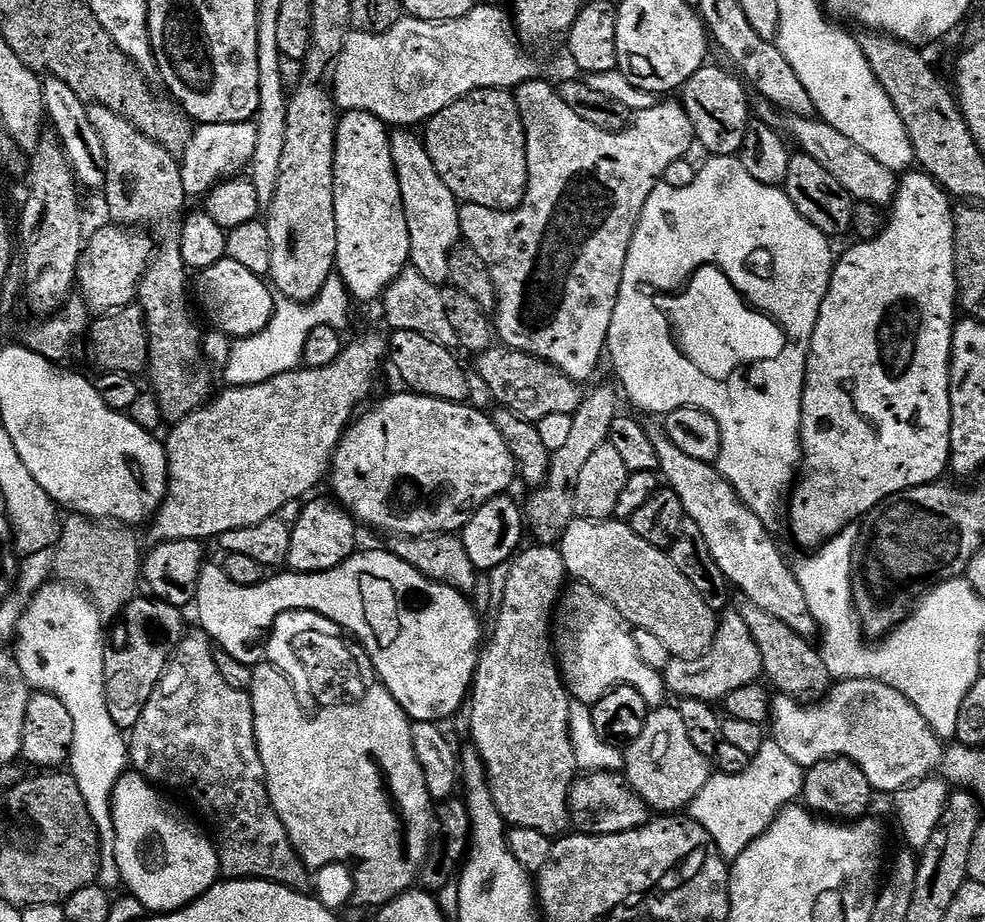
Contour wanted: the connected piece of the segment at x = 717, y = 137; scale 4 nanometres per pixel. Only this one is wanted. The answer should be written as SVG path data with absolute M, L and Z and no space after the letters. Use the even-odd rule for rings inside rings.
M700 68L682 89L682 103L686 114L690 114L699 147L704 147L712 156L736 156L742 146L742 138L746 138L750 119L749 89L735 71L725 68Z

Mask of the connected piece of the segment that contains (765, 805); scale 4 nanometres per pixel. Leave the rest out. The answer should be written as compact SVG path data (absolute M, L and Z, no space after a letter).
M771 738L765 739L762 750L752 757L752 765L737 776L713 774L704 789L689 804L686 812L710 834L725 860L737 860L766 829L774 818L793 802L801 799L805 769L793 762Z

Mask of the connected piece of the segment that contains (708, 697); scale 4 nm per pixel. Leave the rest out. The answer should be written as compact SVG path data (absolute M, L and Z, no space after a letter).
M728 610L719 617L718 628L722 633L717 635L711 648L694 660L672 658L662 668L664 687L676 698L698 698L709 702L722 702L738 686L750 686L764 676L762 654L758 654L758 644L754 642L754 634L746 627L739 611Z

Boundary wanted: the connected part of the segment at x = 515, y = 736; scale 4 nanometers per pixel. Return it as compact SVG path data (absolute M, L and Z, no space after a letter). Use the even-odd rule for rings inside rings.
M525 547L511 561L504 590L499 593L496 629L492 632L492 641L489 644L487 641L476 662L476 677L470 689L472 717L468 724L472 727L472 740L476 743L474 751L484 764L484 775L488 777L494 806L498 806L505 825L538 830L547 836L560 838L570 828L568 794L578 776L568 730L570 697L552 647L552 622L566 588L566 573L559 547L531 547Z

